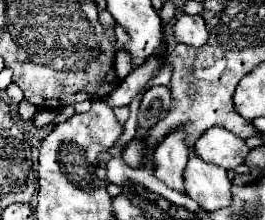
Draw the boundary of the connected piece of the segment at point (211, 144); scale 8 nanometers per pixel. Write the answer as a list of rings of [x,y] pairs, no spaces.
[[[213,126],[205,130],[205,134],[201,134],[201,138],[195,142],[193,150],[203,162],[221,166],[225,170],[241,166],[245,162],[245,156],[249,154],[245,142],[229,134],[229,130],[221,126]]]

